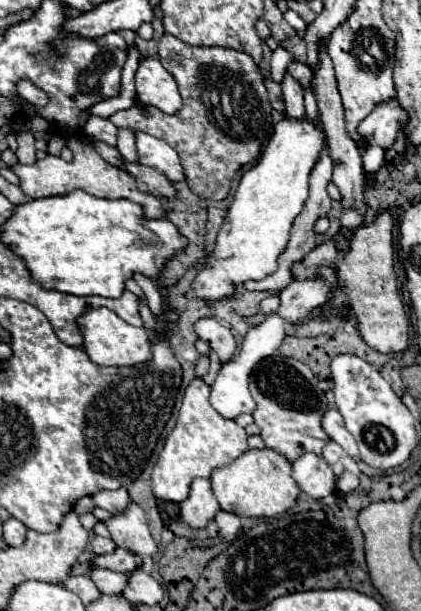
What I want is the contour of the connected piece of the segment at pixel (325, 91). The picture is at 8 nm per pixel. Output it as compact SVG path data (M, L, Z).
M320 44L320 58L318 58L318 70L314 74L314 96L318 100L318 110L322 116L322 124L324 124L324 134L326 134L326 142L330 144L330 156L334 160L334 178L332 182L338 186L340 194L342 194L342 206L344 212L340 216L340 230L344 230L346 234L336 232L332 236L334 246L338 252L348 252L348 242L354 236L354 232L362 226L364 214L366 214L366 206L364 206L364 184L366 184L366 176L362 172L362 160L360 160L360 152L356 142L348 136L346 132L346 124L344 124L344 108L342 108L342 100L340 100L340 92L336 88L336 78L334 78L334 68L330 64L330 56L326 54L324 44Z

